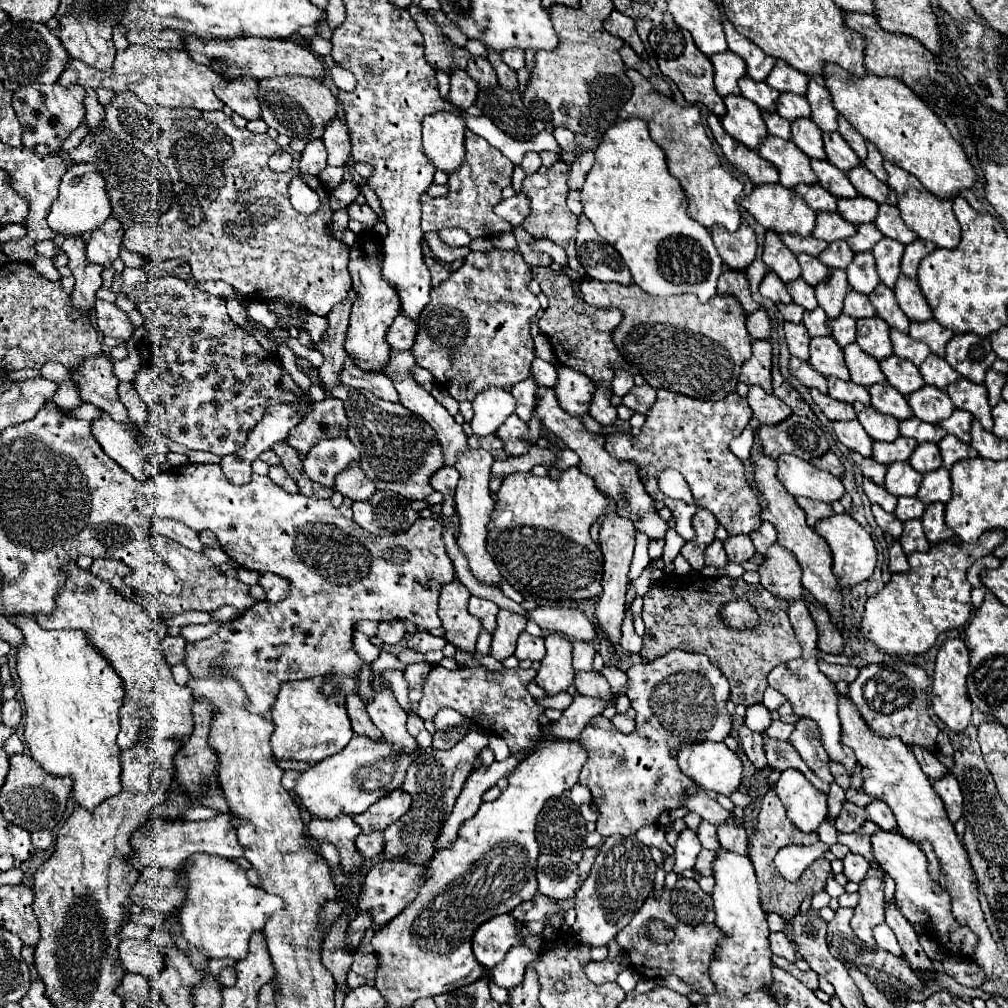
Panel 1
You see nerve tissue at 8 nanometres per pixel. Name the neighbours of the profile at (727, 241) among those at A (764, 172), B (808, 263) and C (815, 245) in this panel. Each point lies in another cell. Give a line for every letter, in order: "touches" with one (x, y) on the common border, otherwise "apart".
A: apart
B: apart
C: apart

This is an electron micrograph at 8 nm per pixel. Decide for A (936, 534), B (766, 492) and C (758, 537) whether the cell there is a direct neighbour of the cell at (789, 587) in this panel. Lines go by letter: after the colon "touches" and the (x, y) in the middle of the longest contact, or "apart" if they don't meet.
A: apart
B: touches (795, 561)
C: touches (769, 549)

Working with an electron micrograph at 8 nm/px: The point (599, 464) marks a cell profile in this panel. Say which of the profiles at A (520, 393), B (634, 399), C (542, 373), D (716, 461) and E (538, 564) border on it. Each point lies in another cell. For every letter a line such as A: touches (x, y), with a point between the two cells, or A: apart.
A: touches (535, 396)
B: apart
C: touches (543, 384)
D: touches (635, 469)
E: touches (592, 480)

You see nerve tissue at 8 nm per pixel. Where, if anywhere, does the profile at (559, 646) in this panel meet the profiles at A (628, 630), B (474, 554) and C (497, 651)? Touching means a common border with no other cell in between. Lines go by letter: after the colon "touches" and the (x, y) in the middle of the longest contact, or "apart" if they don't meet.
A: apart
B: apart
C: apart

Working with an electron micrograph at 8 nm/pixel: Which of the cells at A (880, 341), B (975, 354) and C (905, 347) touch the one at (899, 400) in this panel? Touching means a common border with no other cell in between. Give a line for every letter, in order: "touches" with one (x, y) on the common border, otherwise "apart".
A: apart
B: apart
C: apart

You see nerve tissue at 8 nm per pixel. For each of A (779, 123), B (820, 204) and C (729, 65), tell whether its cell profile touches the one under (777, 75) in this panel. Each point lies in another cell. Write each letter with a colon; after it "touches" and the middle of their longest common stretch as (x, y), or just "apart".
A: apart
B: apart
C: apart

